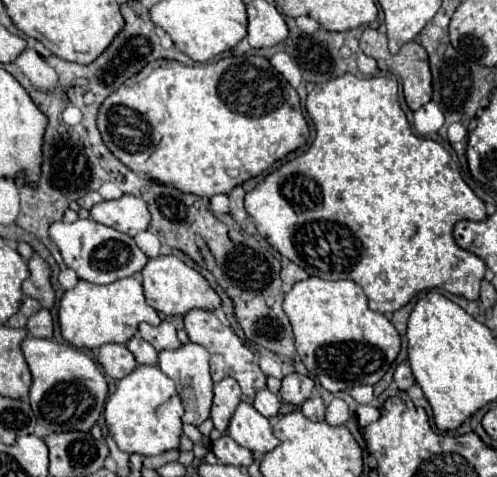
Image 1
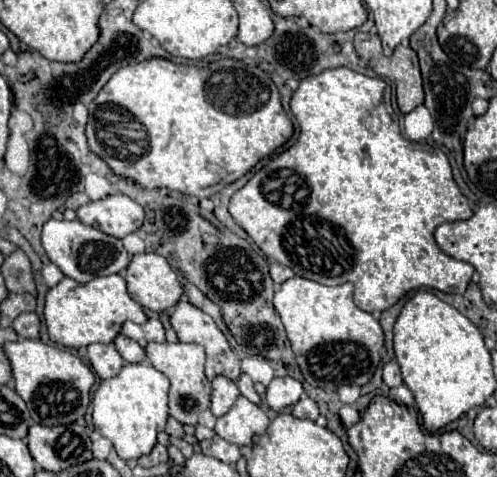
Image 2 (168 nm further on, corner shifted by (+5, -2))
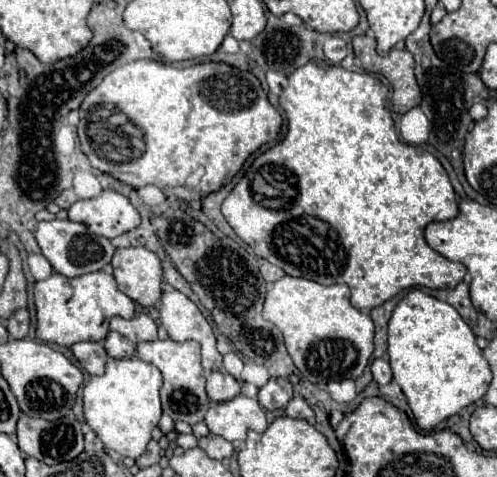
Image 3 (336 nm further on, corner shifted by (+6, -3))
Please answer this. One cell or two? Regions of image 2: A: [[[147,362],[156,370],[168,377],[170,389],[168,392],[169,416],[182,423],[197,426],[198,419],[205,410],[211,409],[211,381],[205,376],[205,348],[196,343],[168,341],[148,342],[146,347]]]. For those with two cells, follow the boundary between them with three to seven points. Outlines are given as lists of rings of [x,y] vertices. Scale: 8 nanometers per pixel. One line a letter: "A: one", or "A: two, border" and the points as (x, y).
A: one

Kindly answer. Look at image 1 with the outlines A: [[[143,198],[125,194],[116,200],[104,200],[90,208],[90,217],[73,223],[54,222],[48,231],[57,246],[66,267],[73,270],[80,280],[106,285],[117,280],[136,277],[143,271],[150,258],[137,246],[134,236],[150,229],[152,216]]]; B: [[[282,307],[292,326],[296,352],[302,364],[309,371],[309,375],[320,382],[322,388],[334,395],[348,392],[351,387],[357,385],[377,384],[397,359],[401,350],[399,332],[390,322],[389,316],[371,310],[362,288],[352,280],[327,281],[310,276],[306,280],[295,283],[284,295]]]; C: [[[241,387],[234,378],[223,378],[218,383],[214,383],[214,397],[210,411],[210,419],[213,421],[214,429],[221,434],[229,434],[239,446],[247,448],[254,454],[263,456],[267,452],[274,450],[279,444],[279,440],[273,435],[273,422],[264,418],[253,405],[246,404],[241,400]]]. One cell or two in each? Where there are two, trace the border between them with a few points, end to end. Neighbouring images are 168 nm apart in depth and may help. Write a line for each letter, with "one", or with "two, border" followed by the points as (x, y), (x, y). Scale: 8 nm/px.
A: two, border (90, 217), (112, 227), (133, 237)
B: one
C: two, border (241, 400), (234, 409), (231, 420), (226, 427), (226, 433)

